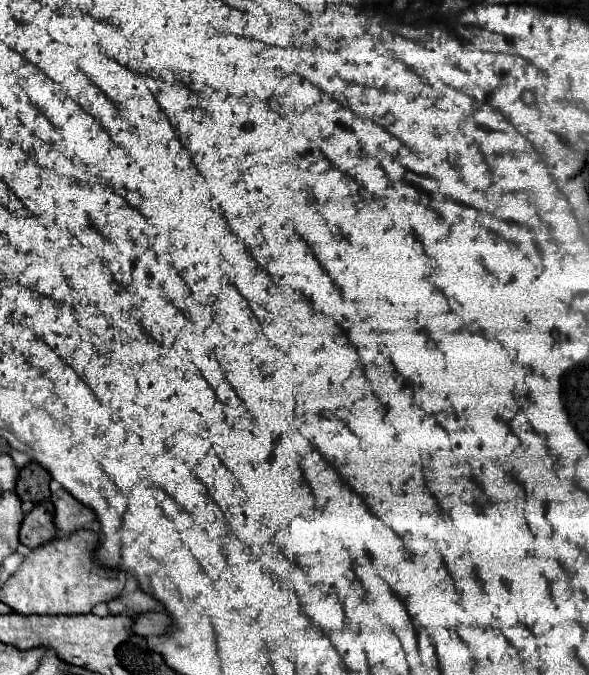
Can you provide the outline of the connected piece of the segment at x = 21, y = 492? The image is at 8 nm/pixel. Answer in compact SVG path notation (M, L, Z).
M30 462L26 468L20 470L20 478L18 478L18 486L16 486L16 494L20 496L22 502L32 502L32 504L40 504L50 496L50 474L48 470L44 470L40 464Z

